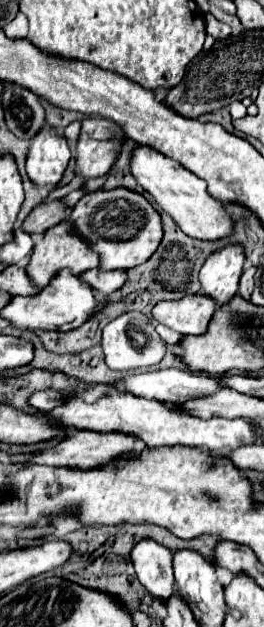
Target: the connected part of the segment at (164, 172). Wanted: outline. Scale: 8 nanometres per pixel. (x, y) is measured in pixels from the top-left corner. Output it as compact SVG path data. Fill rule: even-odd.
M136 143L136 147L132 149L132 157L130 157L130 171L134 179L138 181L138 185L142 185L156 199L156 203L168 215L172 215L172 219L178 223L178 227L186 235L194 239L210 239L210 241L230 235L232 219L224 211L222 203L206 191L206 183L198 175L182 167L178 161L162 155L156 149L142 147L140 143Z

